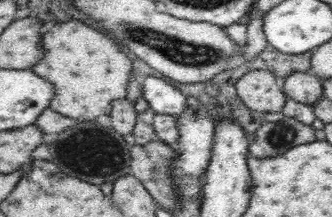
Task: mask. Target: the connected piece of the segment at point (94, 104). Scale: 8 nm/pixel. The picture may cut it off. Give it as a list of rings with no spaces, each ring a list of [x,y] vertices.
[[[80,19],[58,23],[42,38],[45,55],[31,69],[54,85],[55,95],[50,109],[78,121],[96,121],[101,114],[109,115],[116,100],[127,99],[128,85],[133,76],[133,62],[120,50],[119,43],[105,31],[90,28]]]

